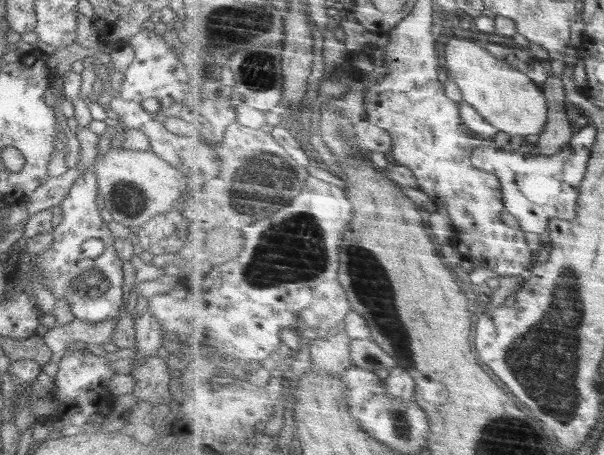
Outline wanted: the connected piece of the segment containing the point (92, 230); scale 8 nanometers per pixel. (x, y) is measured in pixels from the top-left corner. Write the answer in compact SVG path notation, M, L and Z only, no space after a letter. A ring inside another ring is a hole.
M91 169L77 177L77 181L73 183L73 187L65 196L65 199L60 203L62 208L63 221L54 228L52 232L54 241L51 247L39 255L31 256L29 265L31 272L35 271L33 264L39 268L37 282L41 283L42 287L52 291L55 299L64 298L68 301L69 308L75 318L85 322L95 324L101 321L117 319L120 314L121 303L123 303L123 261L117 256L117 251L113 245L115 239L108 228L108 225L101 218L99 207L97 206L97 178ZM96 238L104 243L103 253L96 258L87 258L83 255L81 245L86 240Z

